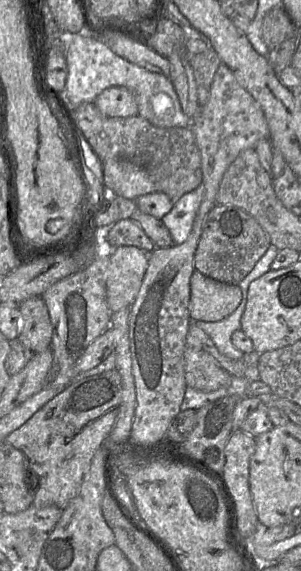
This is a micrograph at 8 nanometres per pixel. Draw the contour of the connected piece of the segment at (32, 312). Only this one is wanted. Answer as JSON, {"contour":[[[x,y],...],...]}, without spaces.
{"contour":[[[41,296],[26,299],[19,305],[22,316],[21,332],[18,340],[33,354],[50,348],[53,326],[48,309]]]}

